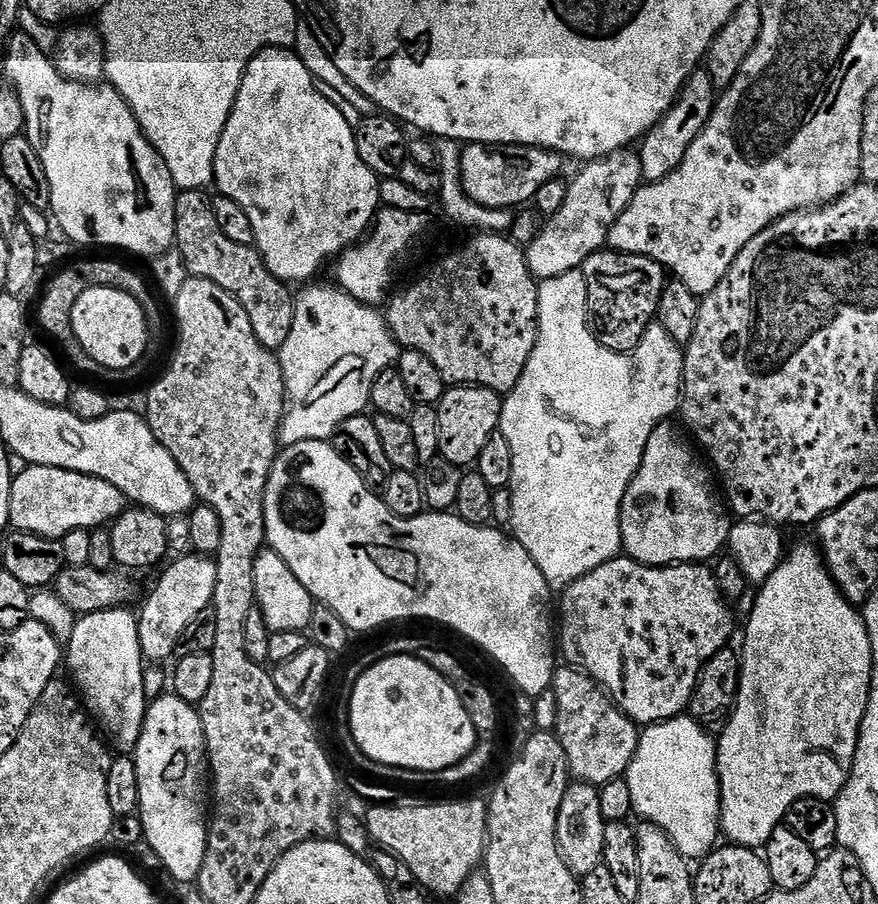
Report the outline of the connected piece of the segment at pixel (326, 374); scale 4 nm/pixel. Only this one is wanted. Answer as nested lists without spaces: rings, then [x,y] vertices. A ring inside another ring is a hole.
[[[339,286],[333,288],[308,288],[300,296],[300,301],[294,304],[292,313],[292,325],[290,334],[287,335],[286,344],[278,351],[278,359],[282,377],[280,377],[280,412],[276,412],[276,424],[272,424],[275,432],[279,433],[284,427],[296,430],[297,439],[299,440],[326,440],[331,441],[332,436],[336,436],[342,422],[351,416],[359,416],[365,411],[364,407],[369,407],[372,399],[372,390],[376,386],[382,372],[391,369],[402,356],[402,348],[396,337],[392,336],[388,330],[383,315],[379,311],[373,310],[367,304],[360,304],[349,292],[345,292]]]

